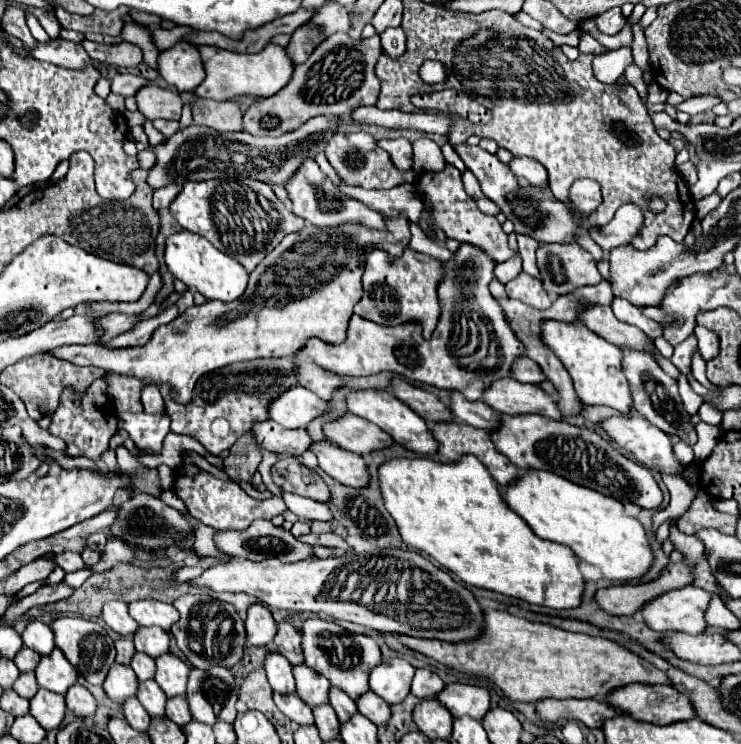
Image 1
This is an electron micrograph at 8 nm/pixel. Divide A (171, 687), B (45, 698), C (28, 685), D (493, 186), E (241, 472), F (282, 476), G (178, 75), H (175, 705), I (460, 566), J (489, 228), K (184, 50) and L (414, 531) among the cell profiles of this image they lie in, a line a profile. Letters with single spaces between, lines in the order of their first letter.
A
B
C
D
E
F
G K
H
I L
J

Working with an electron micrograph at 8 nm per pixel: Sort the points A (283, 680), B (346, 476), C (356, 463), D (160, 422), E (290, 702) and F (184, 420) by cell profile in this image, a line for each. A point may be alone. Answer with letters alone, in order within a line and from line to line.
A
B C
D
E
F

